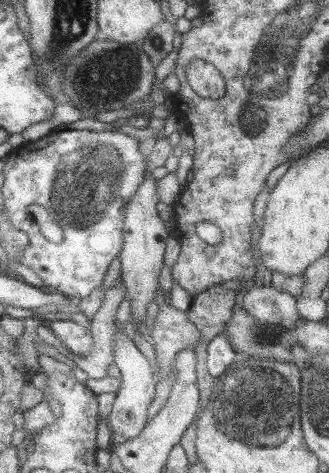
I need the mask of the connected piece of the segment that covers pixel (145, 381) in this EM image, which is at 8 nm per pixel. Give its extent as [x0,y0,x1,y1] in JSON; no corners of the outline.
[108,325,160,440]

